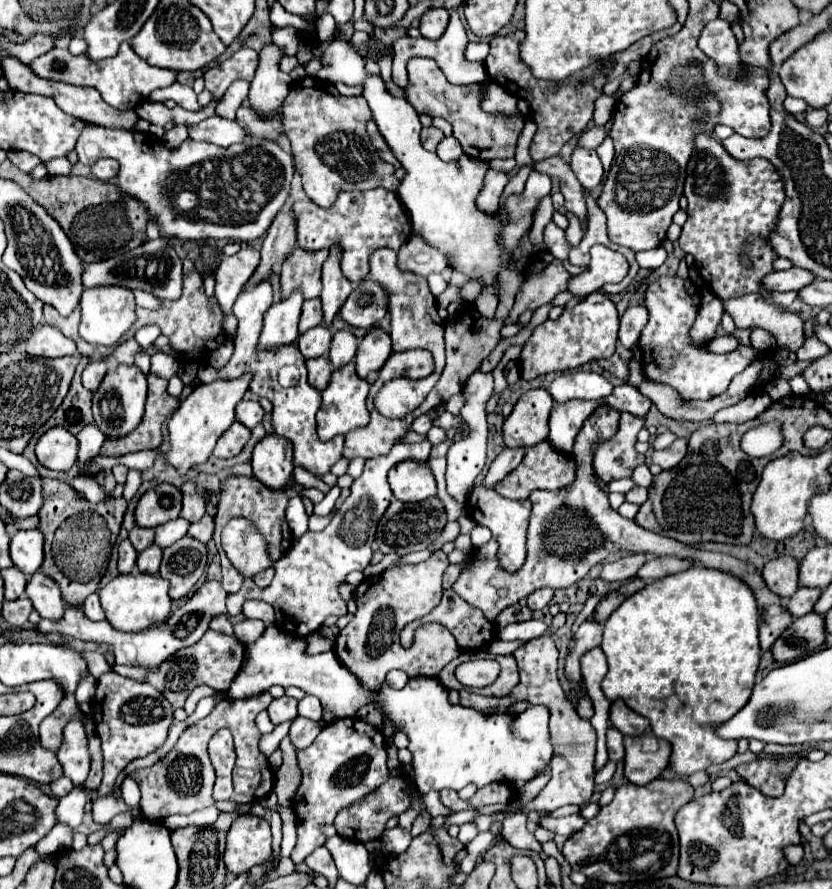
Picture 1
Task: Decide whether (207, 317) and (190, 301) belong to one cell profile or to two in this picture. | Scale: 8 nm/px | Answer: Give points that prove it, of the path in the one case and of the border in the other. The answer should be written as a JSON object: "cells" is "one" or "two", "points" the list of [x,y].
{"cells":"one","points":[[202,306]]}

